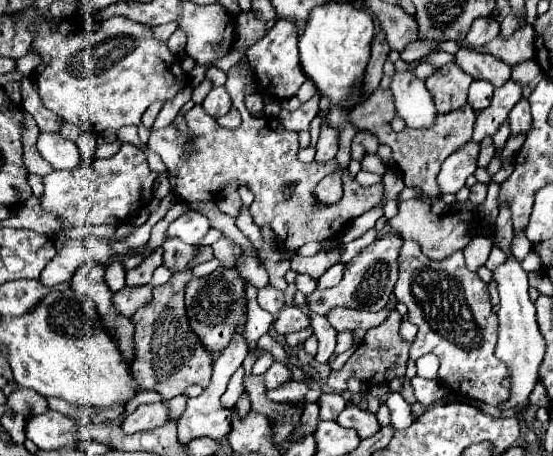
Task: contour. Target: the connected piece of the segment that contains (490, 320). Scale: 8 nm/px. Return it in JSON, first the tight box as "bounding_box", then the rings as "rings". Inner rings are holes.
{"bounding_box":[394,241,506,405],"rings":[[[404,241],[402,259],[400,259],[400,277],[394,295],[398,301],[402,301],[408,307],[408,321],[418,325],[416,341],[410,347],[412,361],[416,361],[426,353],[432,353],[440,361],[438,379],[442,385],[446,385],[454,393],[470,395],[490,405],[496,405],[496,401],[504,401],[504,387],[500,385],[500,381],[506,377],[506,367],[502,367],[502,361],[498,357],[494,357],[494,347],[498,339],[498,319],[492,313],[488,285],[476,273],[466,269],[462,251],[442,261],[432,261],[420,251],[418,243]]]}

